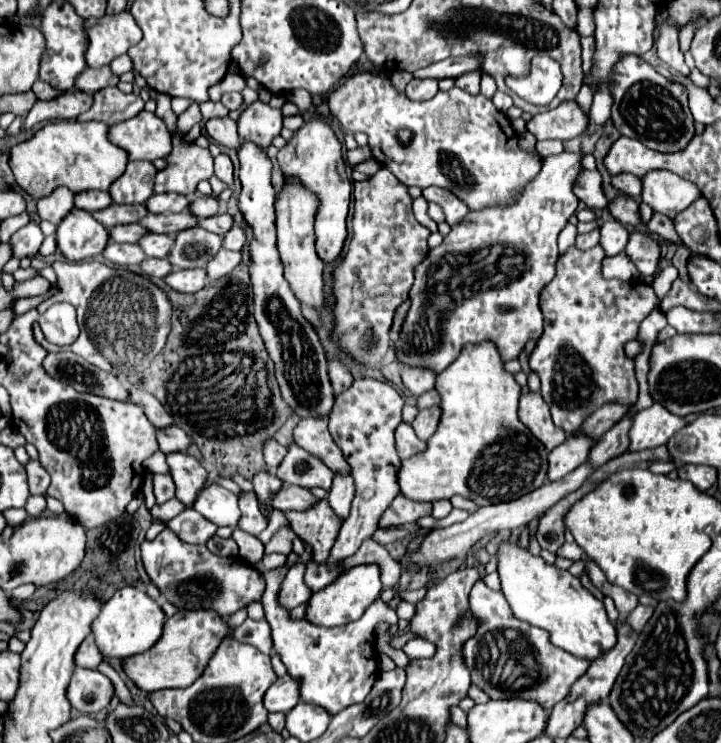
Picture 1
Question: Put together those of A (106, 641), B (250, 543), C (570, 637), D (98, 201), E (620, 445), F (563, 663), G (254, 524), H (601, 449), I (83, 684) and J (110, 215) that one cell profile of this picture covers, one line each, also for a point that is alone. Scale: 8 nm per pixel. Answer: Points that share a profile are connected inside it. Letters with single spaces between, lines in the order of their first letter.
A
B
C
D
E H
F
G
I
J

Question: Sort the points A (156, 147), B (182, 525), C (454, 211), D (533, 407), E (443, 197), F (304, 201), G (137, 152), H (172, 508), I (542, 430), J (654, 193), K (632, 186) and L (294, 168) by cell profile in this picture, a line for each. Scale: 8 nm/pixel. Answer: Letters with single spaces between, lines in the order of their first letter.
A G
B
C E
D I
F
H
J
K
L

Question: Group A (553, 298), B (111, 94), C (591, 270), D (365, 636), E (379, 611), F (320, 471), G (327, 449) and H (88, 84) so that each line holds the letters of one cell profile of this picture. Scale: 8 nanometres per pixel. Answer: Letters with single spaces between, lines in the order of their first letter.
A C
B
D E
F
G
H

